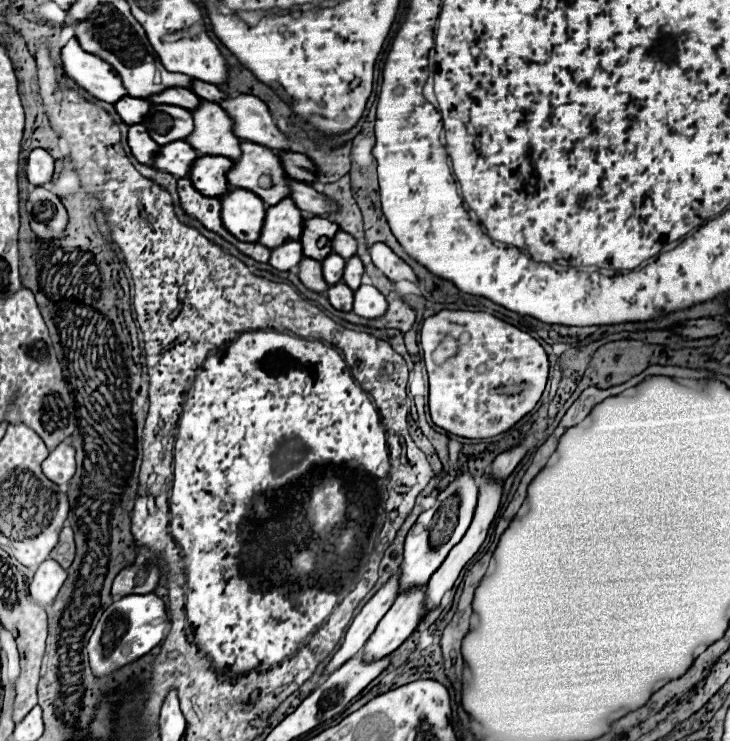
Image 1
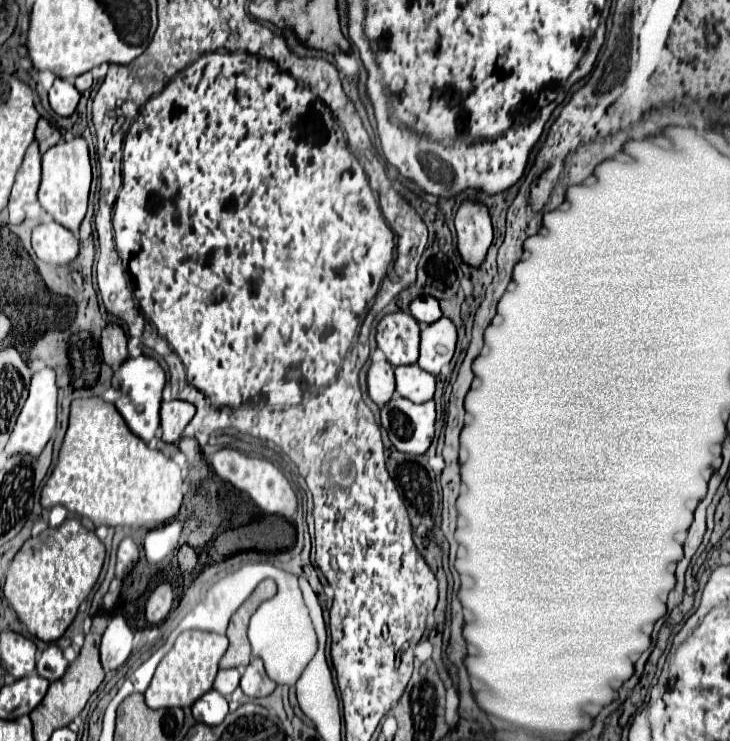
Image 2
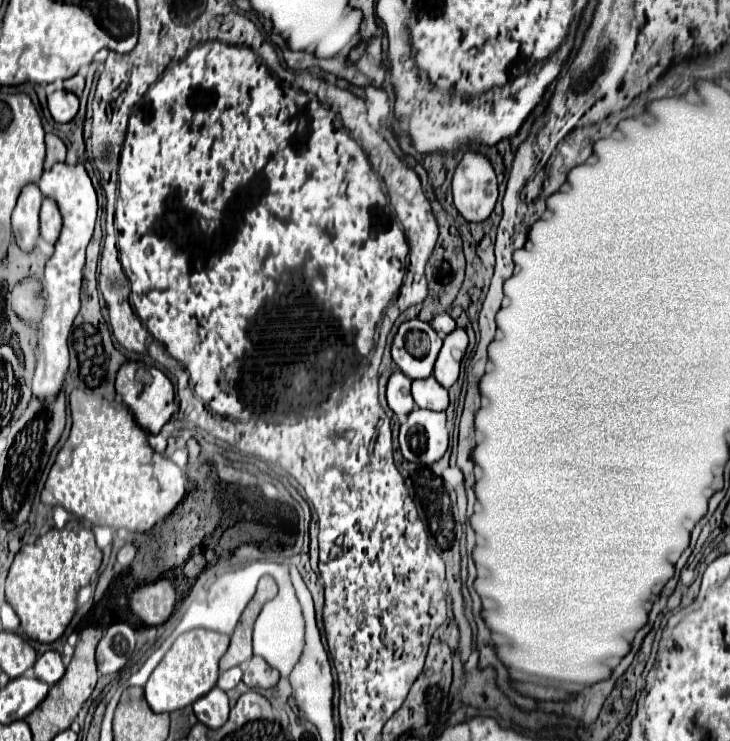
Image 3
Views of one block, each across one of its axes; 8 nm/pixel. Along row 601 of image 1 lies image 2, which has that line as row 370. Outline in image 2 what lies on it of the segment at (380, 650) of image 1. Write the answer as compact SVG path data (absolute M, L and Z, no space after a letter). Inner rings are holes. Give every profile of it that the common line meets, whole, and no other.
M418 364L396 368L396 392L416 404L424 404L434 398L436 378L424 372Z

